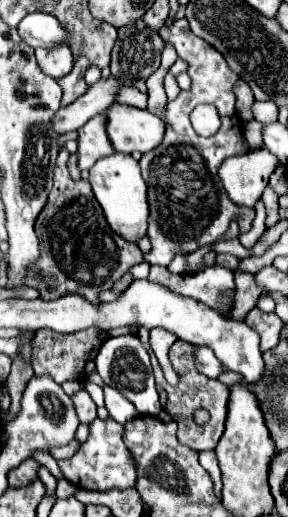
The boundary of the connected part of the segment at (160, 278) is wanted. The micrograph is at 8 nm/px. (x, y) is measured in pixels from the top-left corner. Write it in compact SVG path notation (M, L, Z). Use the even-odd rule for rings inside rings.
M152 265L148 280L158 282L166 288L170 288L176 294L194 298L202 304L208 304L210 308L218 308L220 296L234 288L234 276L232 270L222 266L210 266L194 274L170 274L164 266Z

